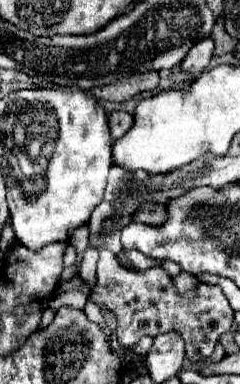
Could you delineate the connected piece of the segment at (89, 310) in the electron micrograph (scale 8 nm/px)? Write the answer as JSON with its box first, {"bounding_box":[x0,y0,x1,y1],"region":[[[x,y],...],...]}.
{"bounding_box":[84,298,110,338],"region":[[[88,298],[86,300],[86,306],[84,306],[84,314],[92,320],[92,322],[100,322],[100,326],[104,328],[104,332],[108,334],[108,338],[110,338],[110,330],[106,328],[106,324],[104,324],[104,318],[102,318],[102,314],[100,314],[100,310],[98,310],[98,306]]]}

